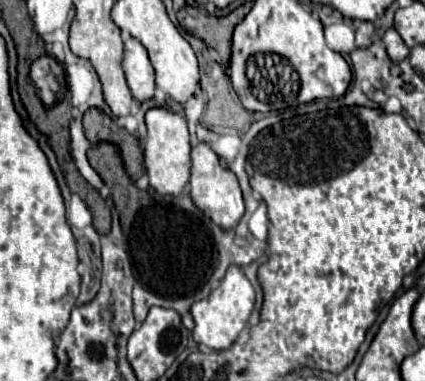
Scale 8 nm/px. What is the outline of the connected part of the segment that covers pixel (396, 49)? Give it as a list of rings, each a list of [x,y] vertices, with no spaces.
[[[389,29],[383,37],[383,43],[385,43],[385,49],[387,49],[387,55],[393,63],[399,63],[403,59],[409,57],[409,47],[403,43],[401,35],[395,31],[395,29]]]

